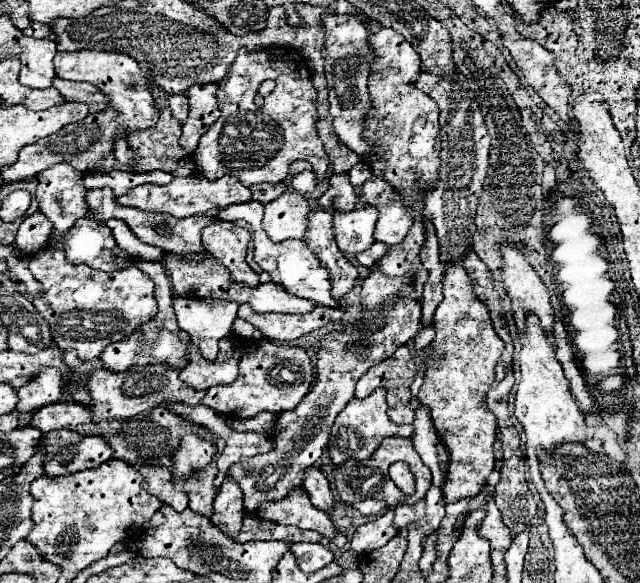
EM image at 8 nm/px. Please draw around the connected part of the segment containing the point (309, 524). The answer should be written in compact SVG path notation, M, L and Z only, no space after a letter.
M294 488L290 496L278 504L264 504L258 516L276 524L292 524L302 530L314 530L330 539L338 548L348 542L344 533L337 531L325 512L316 509L302 488Z

